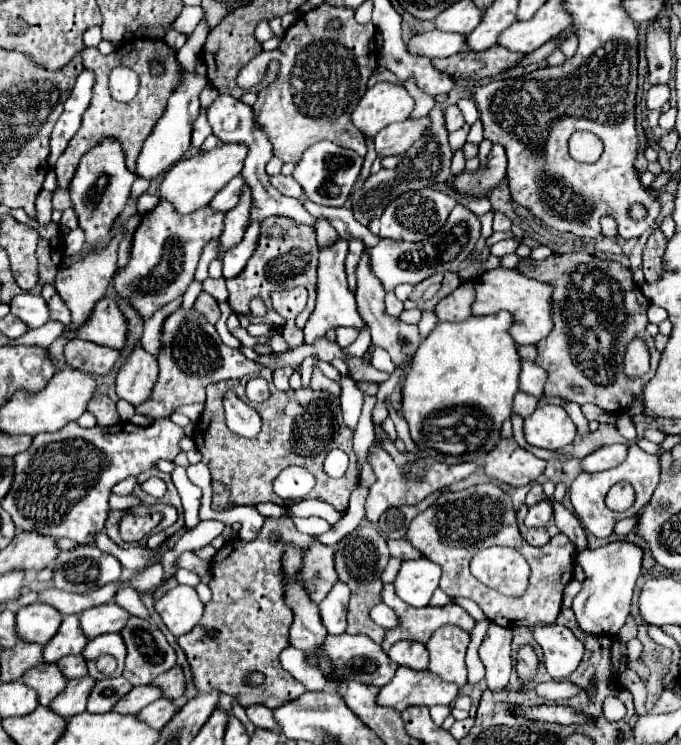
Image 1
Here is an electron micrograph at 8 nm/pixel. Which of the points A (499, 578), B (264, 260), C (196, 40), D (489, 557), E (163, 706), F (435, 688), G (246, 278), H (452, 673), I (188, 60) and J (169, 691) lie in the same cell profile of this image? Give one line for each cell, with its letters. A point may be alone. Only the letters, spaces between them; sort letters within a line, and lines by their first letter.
A D
B G
C I
E
F
H
J

